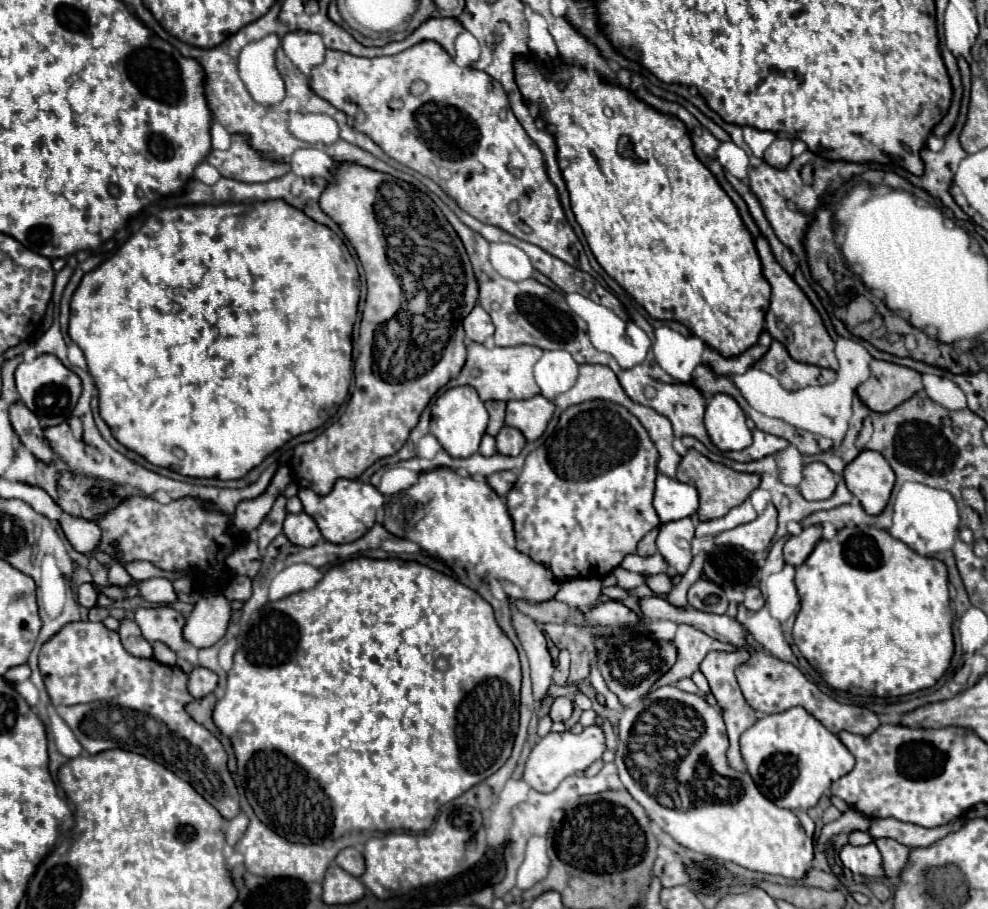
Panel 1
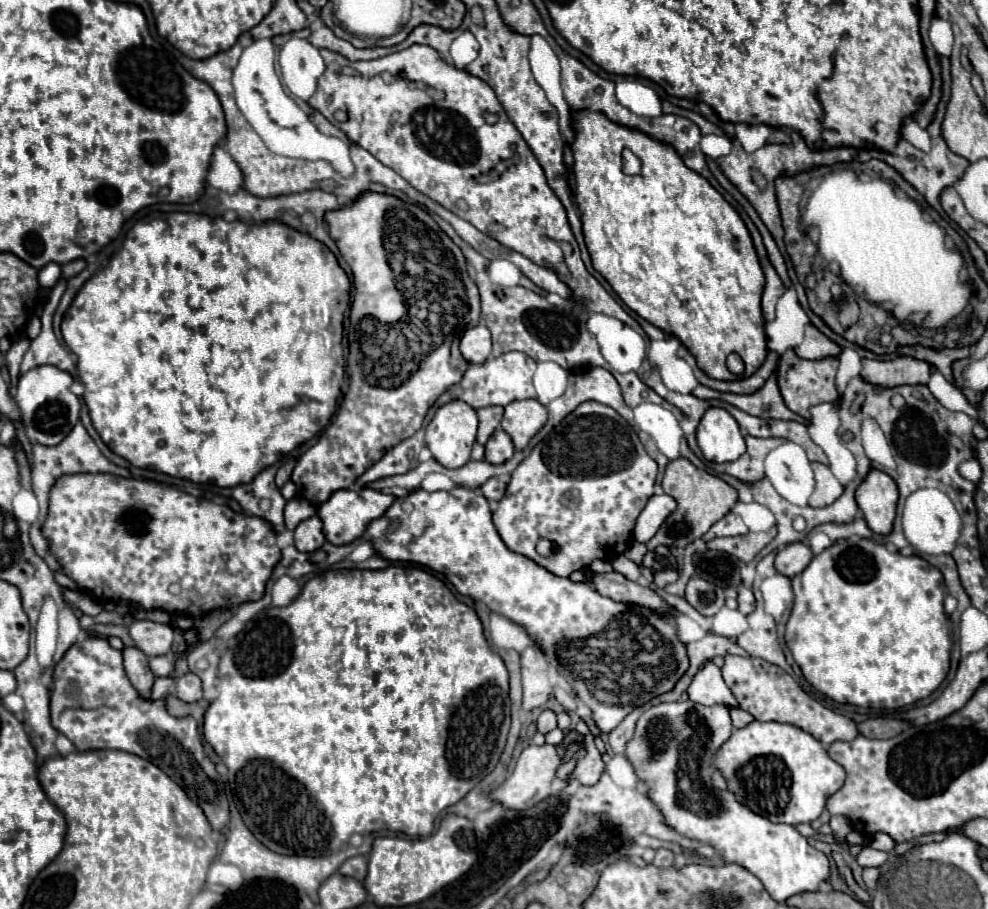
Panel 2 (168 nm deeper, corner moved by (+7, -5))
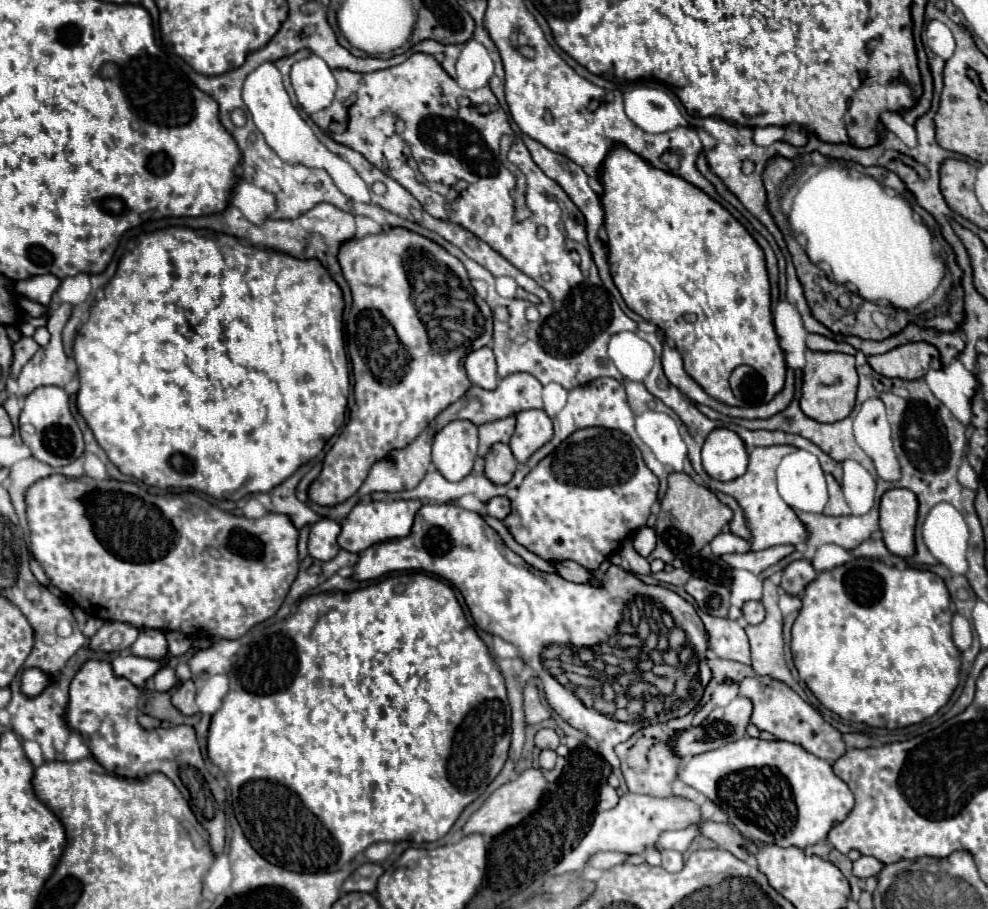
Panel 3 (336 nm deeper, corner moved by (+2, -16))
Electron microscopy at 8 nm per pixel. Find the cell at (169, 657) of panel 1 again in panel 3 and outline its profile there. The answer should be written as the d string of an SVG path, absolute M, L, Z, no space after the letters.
M170 666L162 668L152 678L152 688L158 692L170 692L174 686L176 686L176 676L174 676L174 670Z

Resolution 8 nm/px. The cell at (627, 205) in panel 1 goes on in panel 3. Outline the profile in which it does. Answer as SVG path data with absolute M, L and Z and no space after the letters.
M614 146L612 152L608 154L608 158L604 160L602 166L602 186L604 186L604 196L602 206L606 212L606 232L608 232L608 252L610 252L610 268L612 268L612 276L614 276L614 284L620 290L624 302L628 304L630 310L634 310L636 314L640 314L644 320L656 324L678 348L678 352L682 354L684 360L684 370L686 374L702 386L702 390L716 398L722 404L728 406L742 406L742 402L732 394L728 378L732 374L734 368L746 364L750 368L754 368L764 380L766 380L766 402L770 402L780 388L784 388L784 380L786 380L786 360L784 360L784 350L778 344L778 334L774 330L772 324L772 310L770 310L770 282L768 282L768 274L766 274L766 264L764 264L764 252L762 248L754 242L754 238L746 232L746 228L726 210L722 208L718 202L714 202L706 192L702 192L700 188L694 188L692 184L686 184L686 180L678 180L678 176L670 174L670 172L662 172L650 164L646 164L646 160L642 160L640 156L636 156L634 152L630 152L624 146Z

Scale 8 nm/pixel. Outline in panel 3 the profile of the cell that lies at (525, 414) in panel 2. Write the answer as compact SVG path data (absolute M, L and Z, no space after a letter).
M524 410L516 416L516 432L510 440L514 458L524 464L540 446L552 440L552 420L544 410Z

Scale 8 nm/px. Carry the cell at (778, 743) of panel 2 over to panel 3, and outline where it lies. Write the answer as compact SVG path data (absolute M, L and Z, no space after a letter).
M744 736L742 740L724 744L722 748L690 756L688 762L680 768L678 778L700 794L704 794L716 806L720 806L744 838L782 848L808 848L818 842L824 842L830 828L842 822L854 808L854 796L850 788L838 776L834 776L832 766L826 760L806 752L802 746L782 740L768 742Z

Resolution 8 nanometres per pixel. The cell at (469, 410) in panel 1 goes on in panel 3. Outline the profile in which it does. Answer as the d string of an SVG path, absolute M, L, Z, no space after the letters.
M454 420L434 436L432 462L446 480L458 482L470 474L476 450L478 428L468 420Z

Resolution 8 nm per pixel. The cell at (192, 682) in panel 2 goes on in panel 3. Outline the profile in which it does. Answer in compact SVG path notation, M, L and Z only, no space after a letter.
M192 680L184 682L182 686L178 686L178 688L172 692L172 704L174 704L182 714L186 714L186 716L196 714L196 710L198 710L194 698L196 698L196 686L194 686Z

